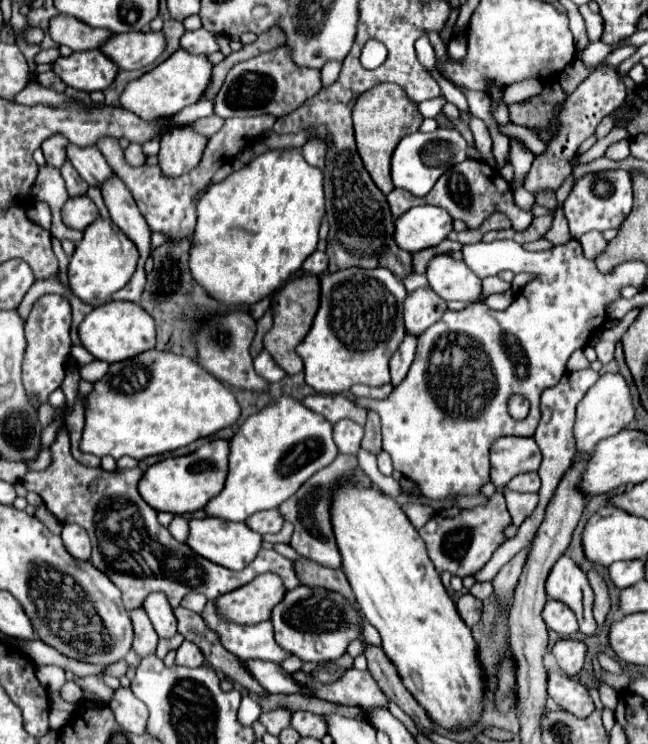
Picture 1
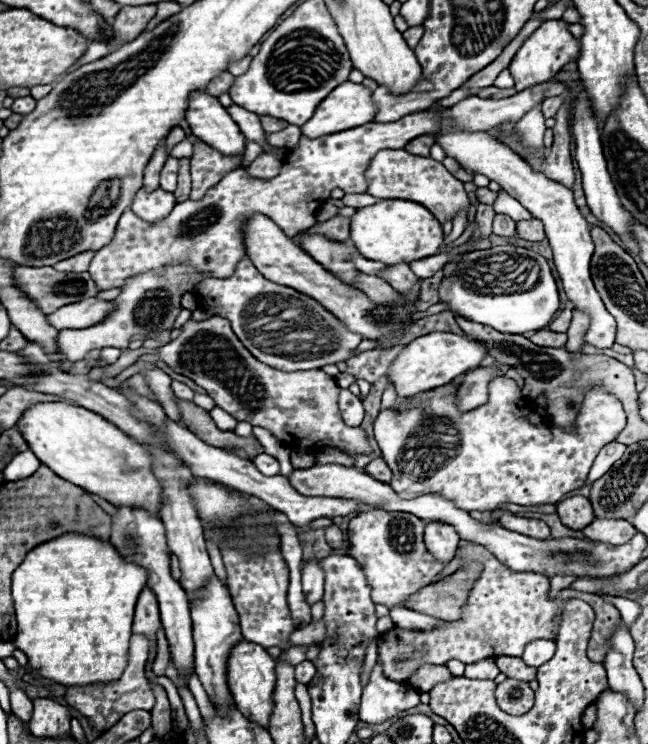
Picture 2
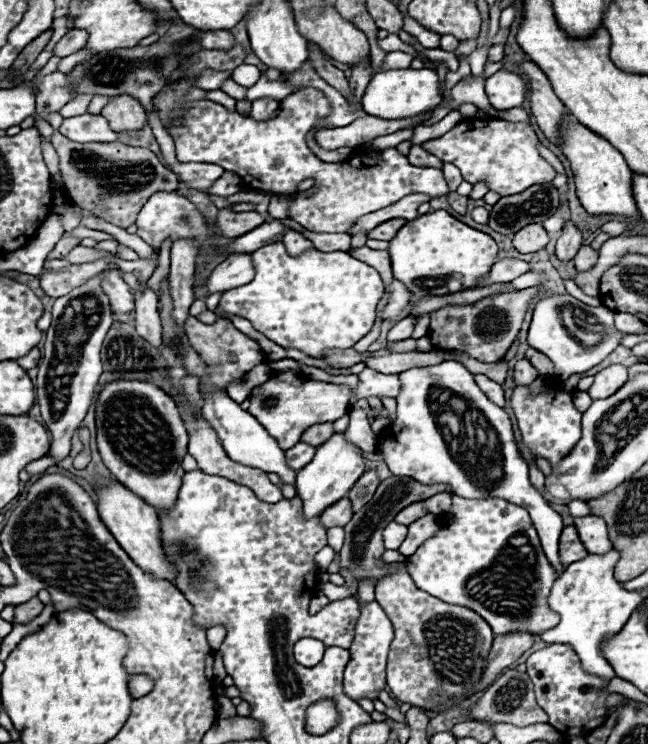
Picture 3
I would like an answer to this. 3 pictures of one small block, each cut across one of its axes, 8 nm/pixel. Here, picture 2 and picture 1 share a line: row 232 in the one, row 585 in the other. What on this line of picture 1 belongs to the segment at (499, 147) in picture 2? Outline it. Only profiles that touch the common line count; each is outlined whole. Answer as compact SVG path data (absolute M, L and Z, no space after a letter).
M562 556L554 564L546 580L546 594L554 600L568 604L568 608L572 608L572 612L576 612L578 616L580 632L586 636L594 636L596 632L596 622L592 616L594 594L586 574L580 570L580 566L572 558Z

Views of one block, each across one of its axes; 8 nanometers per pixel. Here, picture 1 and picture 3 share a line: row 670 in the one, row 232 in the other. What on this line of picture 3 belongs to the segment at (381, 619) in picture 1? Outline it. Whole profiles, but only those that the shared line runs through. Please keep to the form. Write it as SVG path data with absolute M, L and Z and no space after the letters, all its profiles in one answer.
M446 210L430 212L406 222L390 240L388 252L394 278L418 296L446 296L476 288L476 284L488 276L488 268L498 260L498 246L492 236L458 222Z

